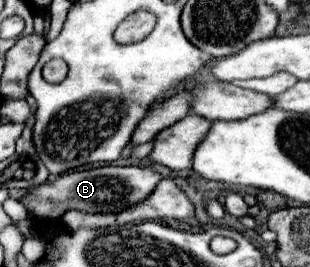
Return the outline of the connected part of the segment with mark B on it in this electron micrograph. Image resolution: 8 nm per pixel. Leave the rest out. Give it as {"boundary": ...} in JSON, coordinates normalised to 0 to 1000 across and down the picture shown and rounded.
{"boundary":[[[316,622],[316,629],[239,629],[232,644],[187,659],[181,674],[161,674],[135,689],[129,704],[110,704],[97,727],[71,742],[71,764],[90,779],[90,801],[103,816],[194,816],[219,787],[271,787],[271,794],[381,794],[426,764],[445,764],[465,749],[503,689],[523,674],[510,644],[490,629],[452,629],[452,622]]]}

